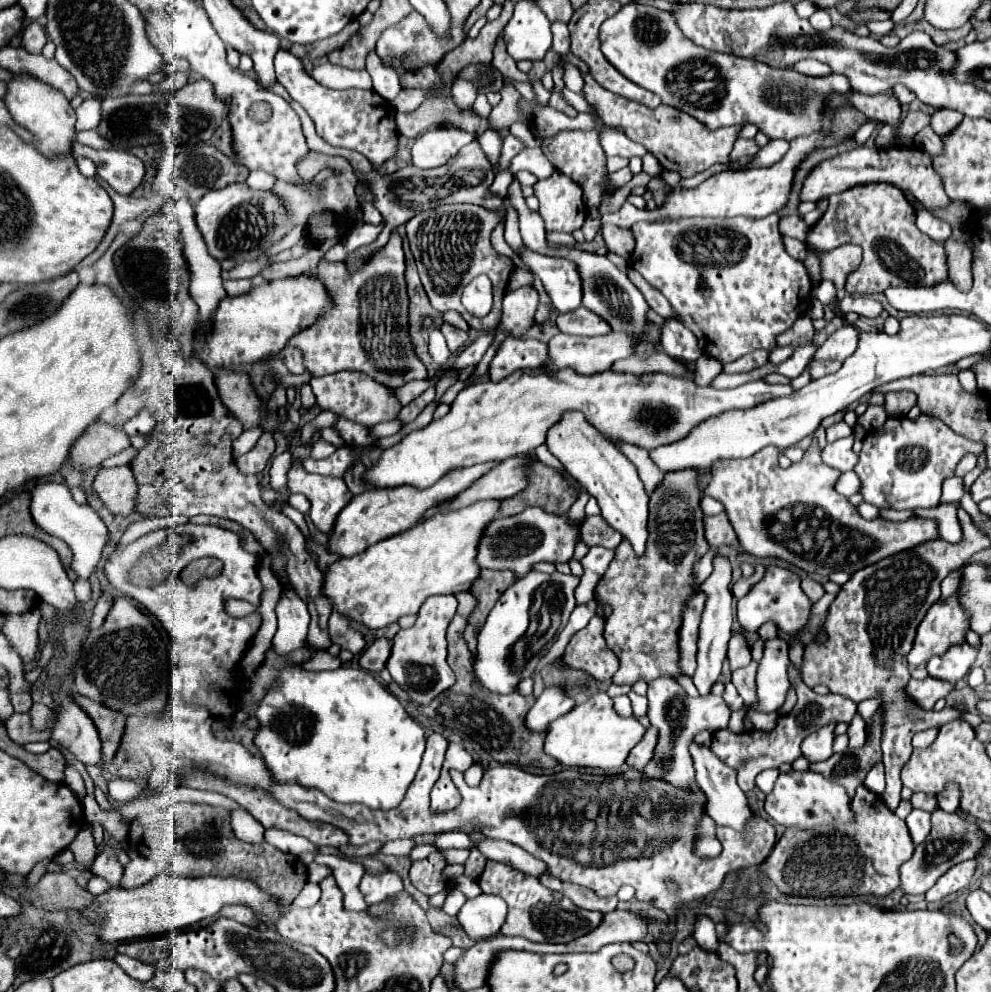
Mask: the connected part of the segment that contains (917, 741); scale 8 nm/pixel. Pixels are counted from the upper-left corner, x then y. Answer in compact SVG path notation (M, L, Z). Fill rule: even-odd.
M929 728L929 730L923 730L923 732L915 734L915 738L913 738L913 746L915 746L915 748L929 746L929 744L935 740L935 734L937 734L935 728Z

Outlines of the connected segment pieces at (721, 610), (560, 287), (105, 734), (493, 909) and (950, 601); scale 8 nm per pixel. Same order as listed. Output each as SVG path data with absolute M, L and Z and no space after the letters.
M717 554L713 558L713 572L711 576L699 586L701 592L705 592L707 596L707 602L705 602L705 610L703 610L703 618L701 618L701 624L699 624L699 640L697 640L697 646L699 646L699 652L697 652L697 672L693 676L693 684L697 686L699 694L709 694L711 686L717 682L719 674L721 674L721 664L727 656L727 642L731 638L731 620L733 620L733 614L731 614L731 600L733 600L733 594L731 594L731 562L727 556L721 556Z
M523 246L517 256L531 270L531 274L535 274L543 282L559 314L571 312L581 306L579 276L577 270L571 266L571 262L535 254L527 246Z
M73 694L73 700L93 718L93 724L97 726L101 742L103 742L103 756L105 756L103 762L109 762L119 748L119 740L121 740L123 726L125 726L125 716L95 700L87 700L81 694Z
M481 894L467 900L457 918L471 940L485 940L495 936L505 924L507 902L493 894Z
M953 592L947 600L937 600L935 606L931 606L925 614L925 618L921 620L919 628L917 628L917 634L915 634L915 642L913 642L913 650L907 654L907 662L911 668L919 666L919 664L927 664L929 658L933 656L939 656L939 654L945 654L949 648L953 646L961 646L965 644L965 636L967 632L971 630L971 614L963 608L961 600L959 600L959 594Z

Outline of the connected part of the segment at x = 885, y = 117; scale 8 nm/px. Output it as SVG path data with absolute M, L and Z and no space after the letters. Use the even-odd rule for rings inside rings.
M850 89L846 93L846 98L859 112L863 112L869 120L879 120L883 124L893 126L893 134L899 134L899 126L901 126L901 106L895 100L895 96L891 94L891 90L887 94L875 94L875 96L865 96L859 94L855 90Z

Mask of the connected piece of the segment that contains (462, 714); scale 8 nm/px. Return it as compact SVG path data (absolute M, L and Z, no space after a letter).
M458 592L455 598L459 600L459 608L447 628L447 642L449 642L449 664L457 672L457 682L443 694L439 694L435 700L431 700L431 704L419 706L417 708L419 714L447 728L461 730L463 734L479 742L487 750L487 754L491 754L501 764L515 764L517 768L531 770L533 774L551 774L559 764L553 758L547 758L547 754L543 754L543 732L529 734L529 730L523 726L523 718L533 706L535 698L521 696L517 692L511 692L509 696L499 696L479 686L473 674L473 656L467 650L467 642L463 640L463 630L467 626L467 616L475 606L475 598L469 592Z

